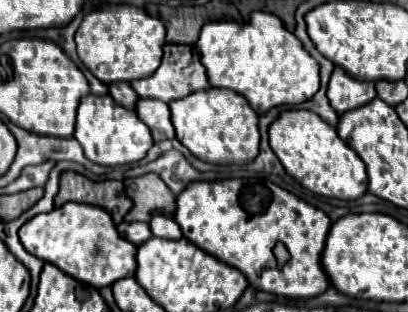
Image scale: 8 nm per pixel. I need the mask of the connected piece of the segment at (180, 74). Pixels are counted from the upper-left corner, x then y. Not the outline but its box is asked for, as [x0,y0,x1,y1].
[131,43,211,103]

